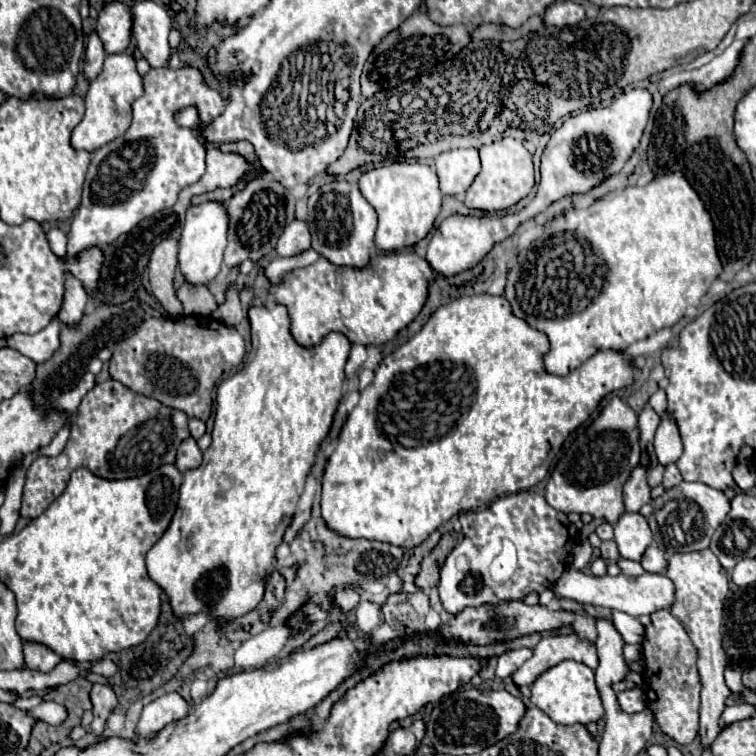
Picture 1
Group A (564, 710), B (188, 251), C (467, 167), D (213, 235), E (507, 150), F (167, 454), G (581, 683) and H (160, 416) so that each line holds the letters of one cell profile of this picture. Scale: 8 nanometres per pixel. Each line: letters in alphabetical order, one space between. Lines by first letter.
A G
B D
C
E
F H

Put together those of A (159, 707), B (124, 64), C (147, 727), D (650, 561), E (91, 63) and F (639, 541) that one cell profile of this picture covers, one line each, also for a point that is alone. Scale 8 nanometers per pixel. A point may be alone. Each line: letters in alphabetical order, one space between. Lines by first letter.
A C
B
D
E
F

